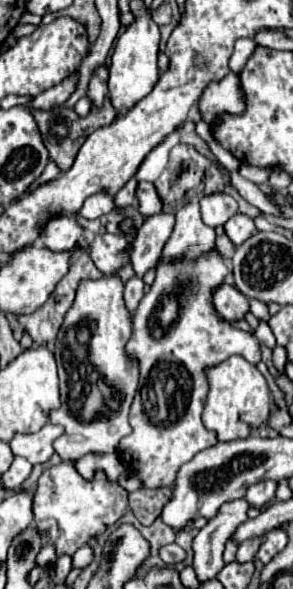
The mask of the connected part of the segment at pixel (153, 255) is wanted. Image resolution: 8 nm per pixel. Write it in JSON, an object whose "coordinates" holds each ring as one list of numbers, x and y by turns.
{"coordinates":[[163,212,145,218,145,224,137,230,131,248,131,264,137,278,143,278,147,270,157,266,161,258,161,250,171,236,173,224,175,224,175,216]]}

